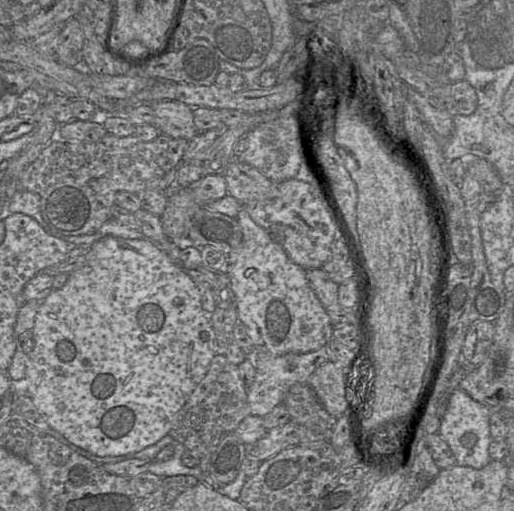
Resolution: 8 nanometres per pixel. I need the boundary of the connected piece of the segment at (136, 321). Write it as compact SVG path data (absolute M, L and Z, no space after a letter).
M117 221L105 222L90 240L91 251L83 266L71 274L67 284L53 291L40 305L32 330L34 348L27 362L21 390L28 391L35 407L48 425L70 443L100 457L121 456L138 452L169 434L194 389L205 377L215 355L215 333L210 314L201 306L197 283L180 265L172 261L159 247L143 239L143 233Z

